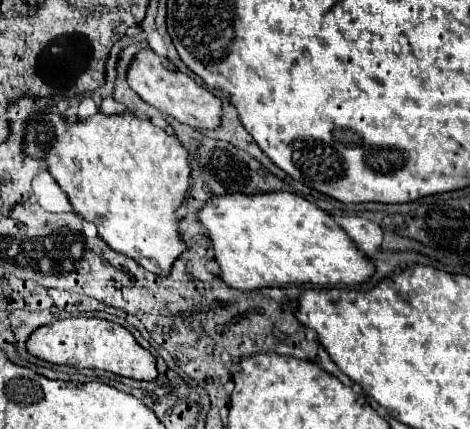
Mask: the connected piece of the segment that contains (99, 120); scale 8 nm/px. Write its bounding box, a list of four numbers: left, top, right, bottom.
[23,112,191,274]

